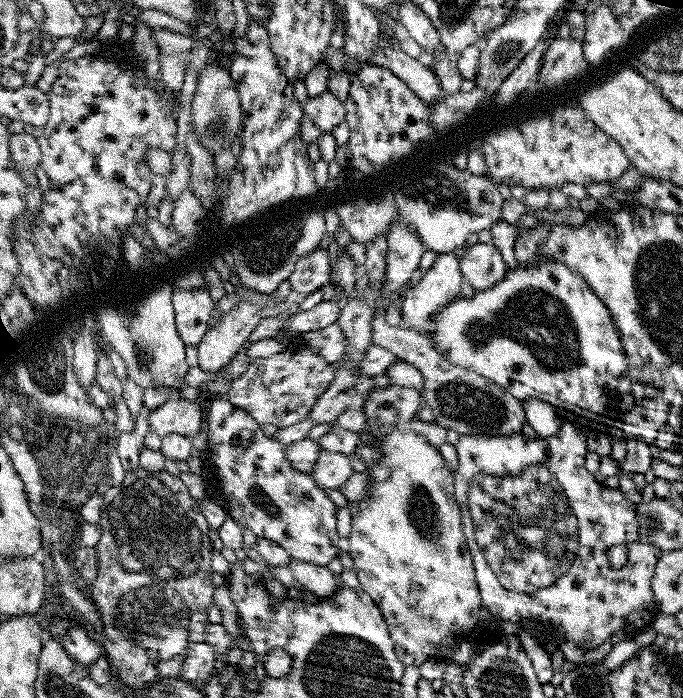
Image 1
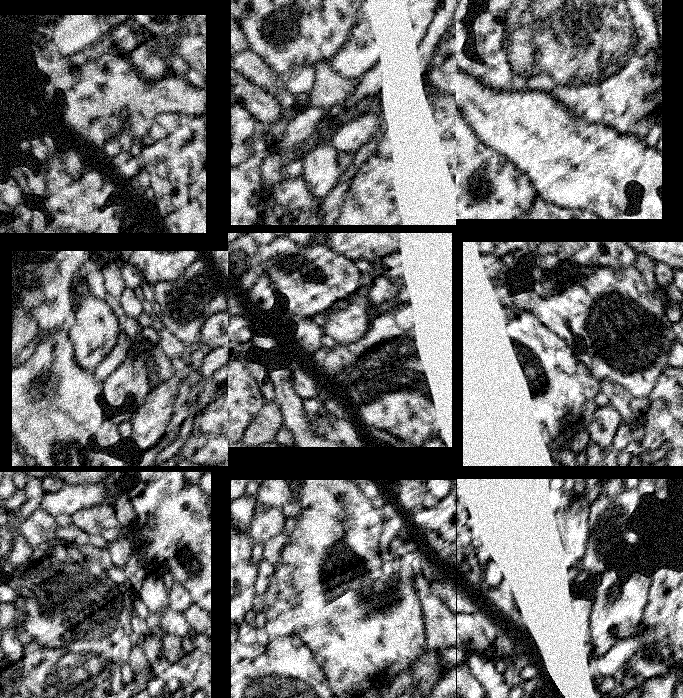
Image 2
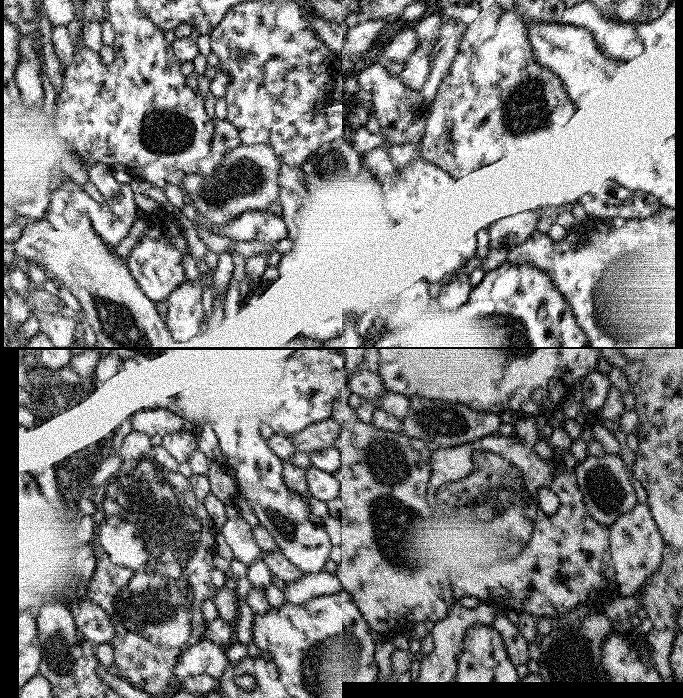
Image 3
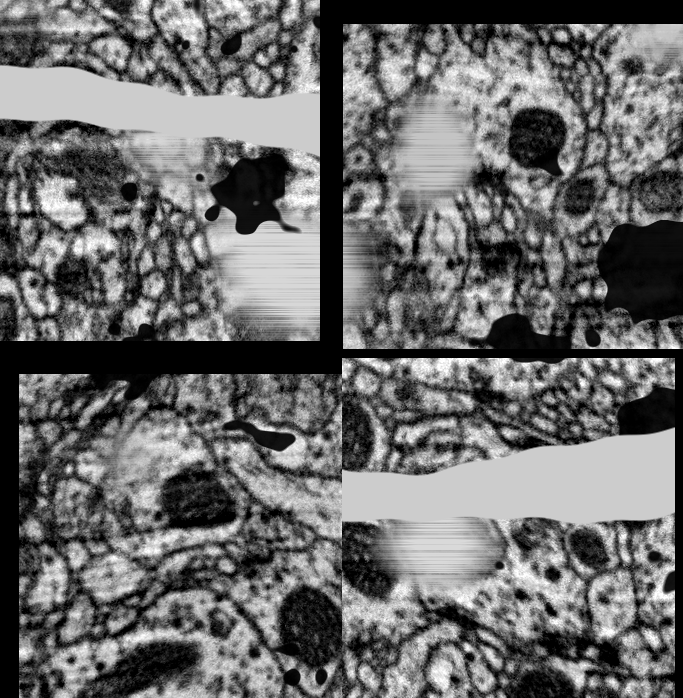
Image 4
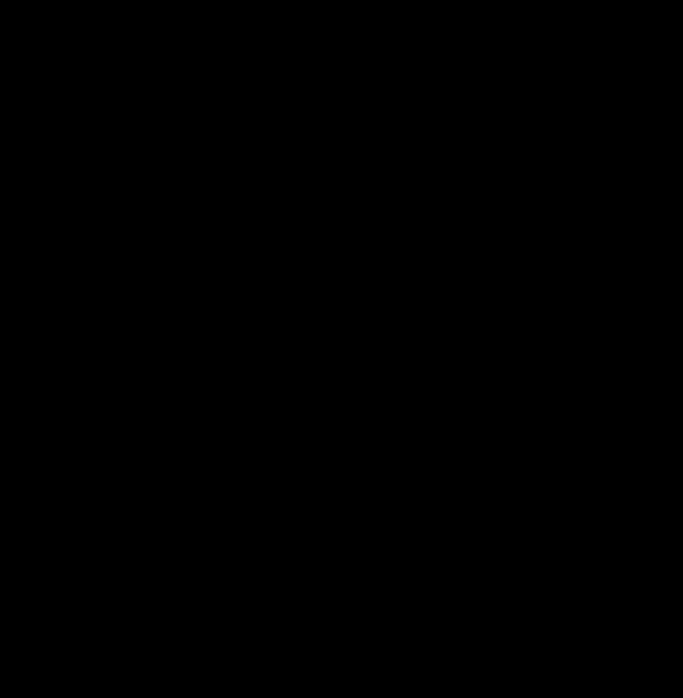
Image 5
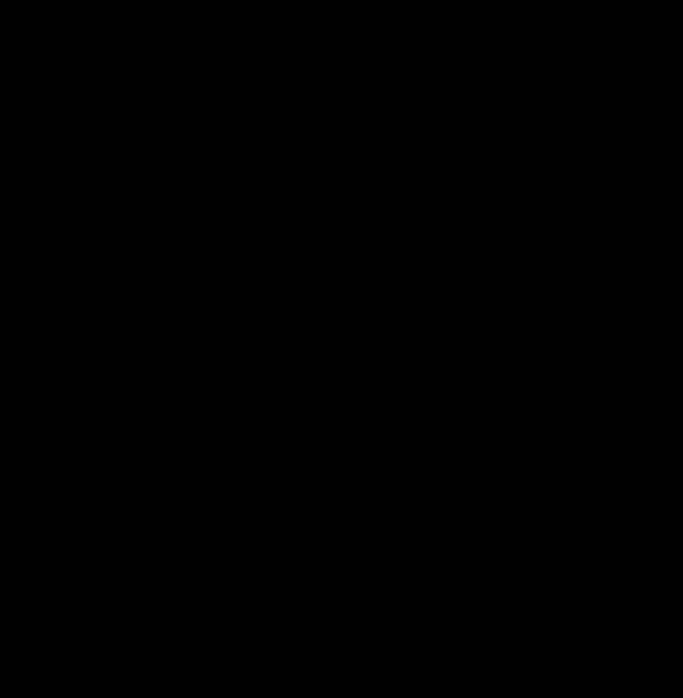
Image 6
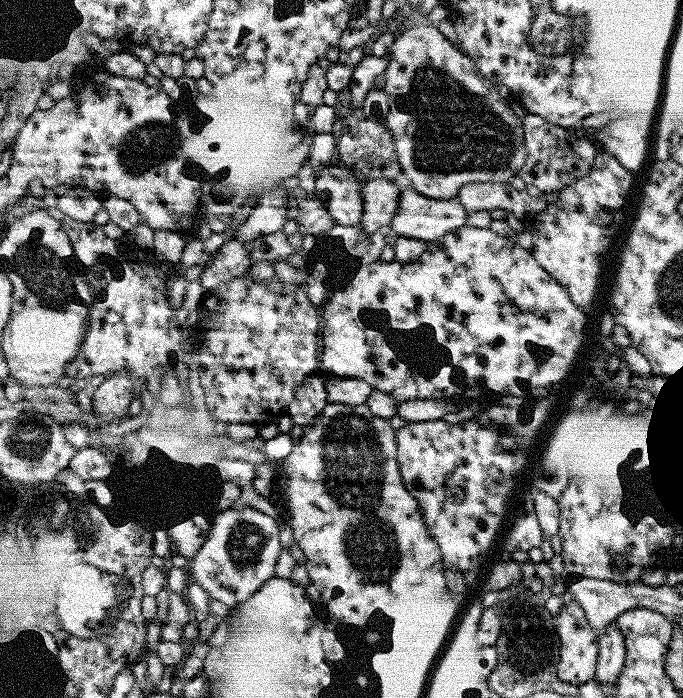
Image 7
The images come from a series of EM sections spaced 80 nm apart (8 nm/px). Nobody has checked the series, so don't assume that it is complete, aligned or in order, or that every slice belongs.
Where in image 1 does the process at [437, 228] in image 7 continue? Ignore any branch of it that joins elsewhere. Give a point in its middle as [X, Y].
[446, 207]

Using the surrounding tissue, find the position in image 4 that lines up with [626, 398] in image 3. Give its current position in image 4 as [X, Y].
[610, 392]

